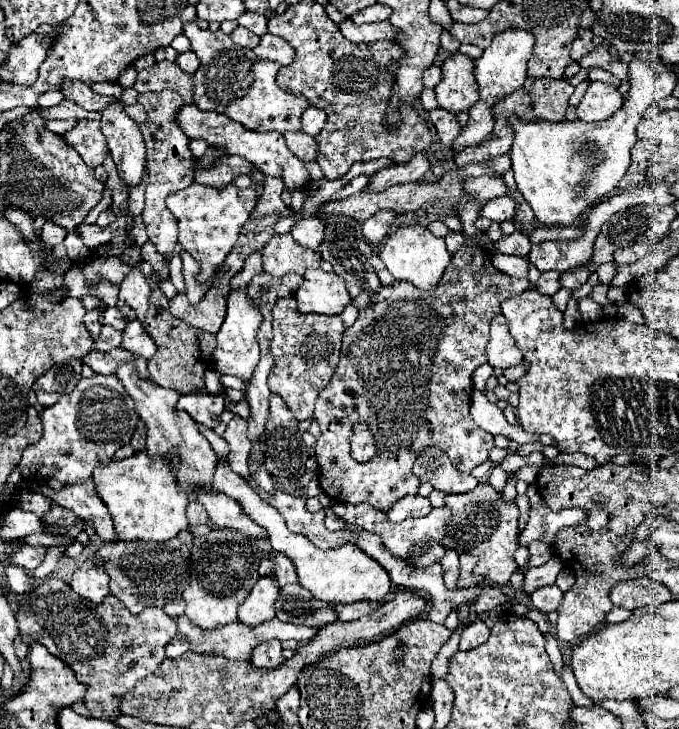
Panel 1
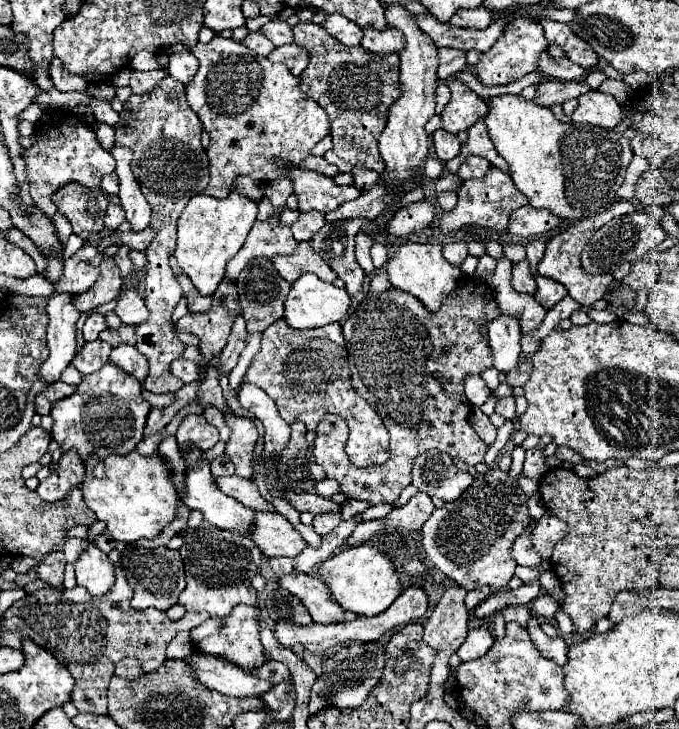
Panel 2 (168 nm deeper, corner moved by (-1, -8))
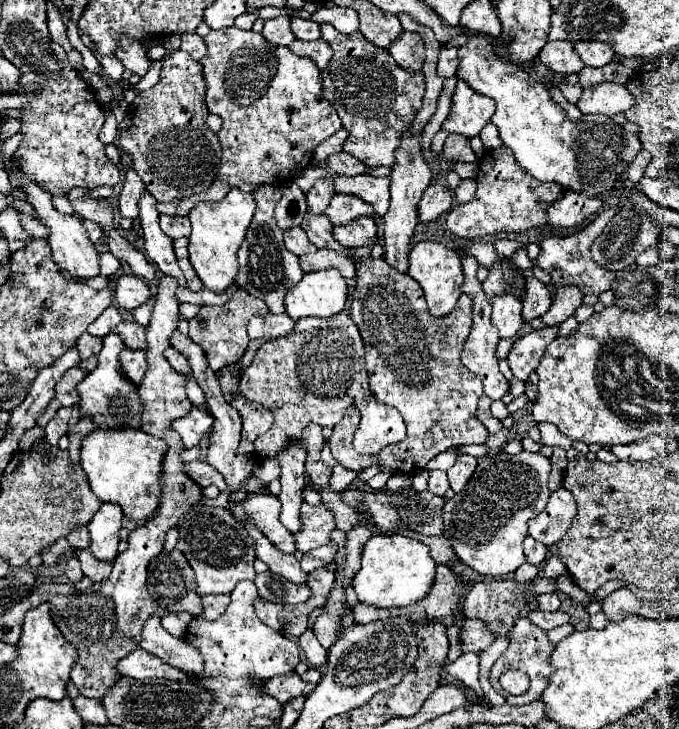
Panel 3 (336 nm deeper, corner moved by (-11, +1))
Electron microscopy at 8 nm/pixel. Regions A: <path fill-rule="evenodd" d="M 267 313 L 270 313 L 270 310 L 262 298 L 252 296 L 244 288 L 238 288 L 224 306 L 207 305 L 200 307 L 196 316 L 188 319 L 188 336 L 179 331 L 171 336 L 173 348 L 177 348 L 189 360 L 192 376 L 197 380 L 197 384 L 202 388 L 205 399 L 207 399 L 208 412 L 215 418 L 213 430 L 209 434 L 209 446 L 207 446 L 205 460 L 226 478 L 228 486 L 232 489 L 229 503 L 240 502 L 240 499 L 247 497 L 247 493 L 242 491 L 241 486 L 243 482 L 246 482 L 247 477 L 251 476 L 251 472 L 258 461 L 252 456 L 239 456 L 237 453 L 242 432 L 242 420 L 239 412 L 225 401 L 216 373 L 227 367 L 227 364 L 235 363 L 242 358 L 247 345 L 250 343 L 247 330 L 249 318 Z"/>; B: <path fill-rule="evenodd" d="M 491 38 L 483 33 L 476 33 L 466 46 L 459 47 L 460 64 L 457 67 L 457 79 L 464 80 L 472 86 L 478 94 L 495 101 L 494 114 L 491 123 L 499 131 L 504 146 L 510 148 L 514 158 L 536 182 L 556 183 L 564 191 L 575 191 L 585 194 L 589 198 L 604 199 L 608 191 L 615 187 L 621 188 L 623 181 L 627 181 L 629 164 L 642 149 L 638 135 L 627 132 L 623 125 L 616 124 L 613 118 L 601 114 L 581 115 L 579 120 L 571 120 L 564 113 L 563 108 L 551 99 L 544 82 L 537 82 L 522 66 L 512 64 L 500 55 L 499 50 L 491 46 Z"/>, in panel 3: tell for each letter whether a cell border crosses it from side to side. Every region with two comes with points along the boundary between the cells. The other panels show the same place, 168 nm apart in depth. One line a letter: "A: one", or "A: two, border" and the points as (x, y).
A: two, border (187, 336), (202, 349), (207, 364), (215, 373)
B: one

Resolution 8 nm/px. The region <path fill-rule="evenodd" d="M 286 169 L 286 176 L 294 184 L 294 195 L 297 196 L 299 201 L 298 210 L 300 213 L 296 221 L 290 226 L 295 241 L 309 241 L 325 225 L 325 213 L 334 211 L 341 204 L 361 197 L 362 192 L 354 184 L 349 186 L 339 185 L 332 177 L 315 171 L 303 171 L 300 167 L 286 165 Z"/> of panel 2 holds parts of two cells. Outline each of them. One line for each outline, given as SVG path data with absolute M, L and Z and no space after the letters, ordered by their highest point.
M286 165L286 169L286 176L294 184L299 212L318 211L324 216L341 204L361 197L362 192L354 184L339 185L332 177L315 171L303 171L300 167Z
M300 211L296 221L290 227L295 241L301 242L309 241L325 223L323 214L318 214L318 211Z

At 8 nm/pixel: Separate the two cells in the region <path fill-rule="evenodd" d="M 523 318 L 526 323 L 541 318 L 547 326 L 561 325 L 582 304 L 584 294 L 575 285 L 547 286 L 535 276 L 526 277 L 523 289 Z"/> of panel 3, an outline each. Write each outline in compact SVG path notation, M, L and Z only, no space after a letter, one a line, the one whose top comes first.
M530 276L526 277L523 291L522 313L524 321L529 323L529 320L539 319L540 316L543 316L549 310L552 303L552 290L551 287L537 280L535 276Z
M575 285L551 286L551 290L551 306L540 318L547 326L561 325L569 316L574 316L575 310L582 304L584 294Z

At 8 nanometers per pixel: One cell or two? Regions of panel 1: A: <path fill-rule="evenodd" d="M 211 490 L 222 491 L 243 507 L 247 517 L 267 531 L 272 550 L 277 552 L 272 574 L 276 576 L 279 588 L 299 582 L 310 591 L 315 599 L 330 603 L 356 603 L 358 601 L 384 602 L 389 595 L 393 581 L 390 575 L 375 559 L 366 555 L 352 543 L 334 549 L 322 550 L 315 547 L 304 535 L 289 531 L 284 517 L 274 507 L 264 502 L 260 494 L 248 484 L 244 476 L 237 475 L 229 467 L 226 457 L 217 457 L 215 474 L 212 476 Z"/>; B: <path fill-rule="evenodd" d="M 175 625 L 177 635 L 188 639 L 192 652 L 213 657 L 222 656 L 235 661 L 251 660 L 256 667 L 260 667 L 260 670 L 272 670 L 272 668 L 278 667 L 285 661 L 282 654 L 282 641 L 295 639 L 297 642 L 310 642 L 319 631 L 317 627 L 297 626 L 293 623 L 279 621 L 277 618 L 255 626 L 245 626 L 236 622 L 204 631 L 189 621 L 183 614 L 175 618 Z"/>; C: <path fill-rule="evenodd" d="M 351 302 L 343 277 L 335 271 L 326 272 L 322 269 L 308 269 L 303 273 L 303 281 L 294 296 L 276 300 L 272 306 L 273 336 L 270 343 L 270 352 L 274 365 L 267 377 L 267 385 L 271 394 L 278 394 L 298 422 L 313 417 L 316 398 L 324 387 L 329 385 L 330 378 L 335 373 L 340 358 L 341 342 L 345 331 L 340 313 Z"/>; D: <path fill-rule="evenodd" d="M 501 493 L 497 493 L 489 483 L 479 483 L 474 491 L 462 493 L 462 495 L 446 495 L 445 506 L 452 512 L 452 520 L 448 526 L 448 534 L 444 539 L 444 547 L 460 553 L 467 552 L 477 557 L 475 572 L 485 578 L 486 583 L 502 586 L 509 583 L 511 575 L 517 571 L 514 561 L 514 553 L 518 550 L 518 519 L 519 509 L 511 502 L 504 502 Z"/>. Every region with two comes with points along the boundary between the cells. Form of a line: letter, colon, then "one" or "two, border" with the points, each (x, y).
A: two, border (277, 553), (280, 552), (293, 565), (298, 581)
B: two, border (280, 642), (276, 638), (260, 641), (253, 647), (250, 653), (251, 659)
C: two, border (294, 296), (297, 308), (301, 312), (318, 312), (325, 315), (338, 316)
D: one

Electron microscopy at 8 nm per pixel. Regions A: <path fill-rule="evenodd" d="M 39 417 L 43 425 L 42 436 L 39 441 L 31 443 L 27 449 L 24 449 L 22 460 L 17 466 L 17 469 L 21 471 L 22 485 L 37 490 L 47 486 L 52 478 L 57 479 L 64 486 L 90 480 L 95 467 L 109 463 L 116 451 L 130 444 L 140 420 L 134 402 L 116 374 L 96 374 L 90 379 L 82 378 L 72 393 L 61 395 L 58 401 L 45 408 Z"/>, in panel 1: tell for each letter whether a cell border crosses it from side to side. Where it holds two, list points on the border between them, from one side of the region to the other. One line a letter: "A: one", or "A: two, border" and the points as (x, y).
A: one

